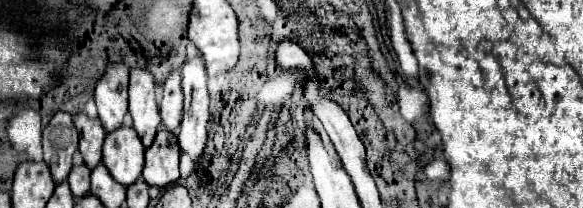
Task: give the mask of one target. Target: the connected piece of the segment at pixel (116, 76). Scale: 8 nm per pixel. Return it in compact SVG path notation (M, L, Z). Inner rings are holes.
M111 62L95 86L95 102L105 132L113 132L123 124L127 112L127 82L129 68L121 62Z

